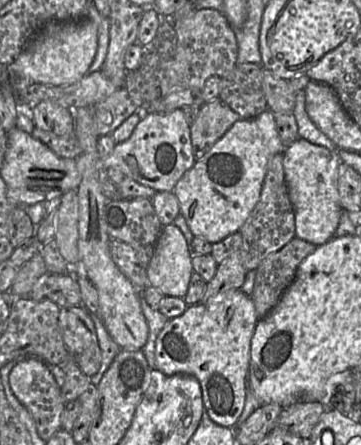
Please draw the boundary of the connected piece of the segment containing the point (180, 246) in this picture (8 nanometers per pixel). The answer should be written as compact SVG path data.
M173 224L162 226L147 267L148 285L158 289L164 296L184 298L193 273L191 258L192 251L180 229Z

